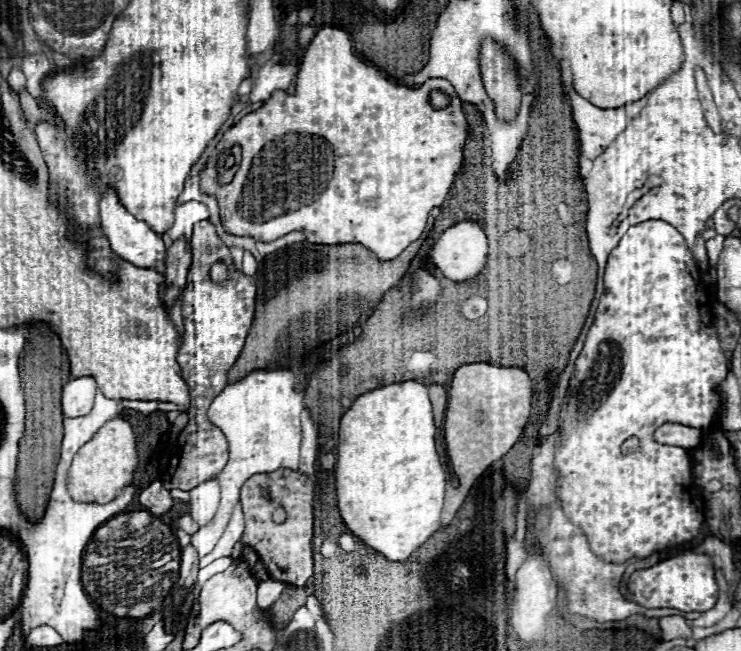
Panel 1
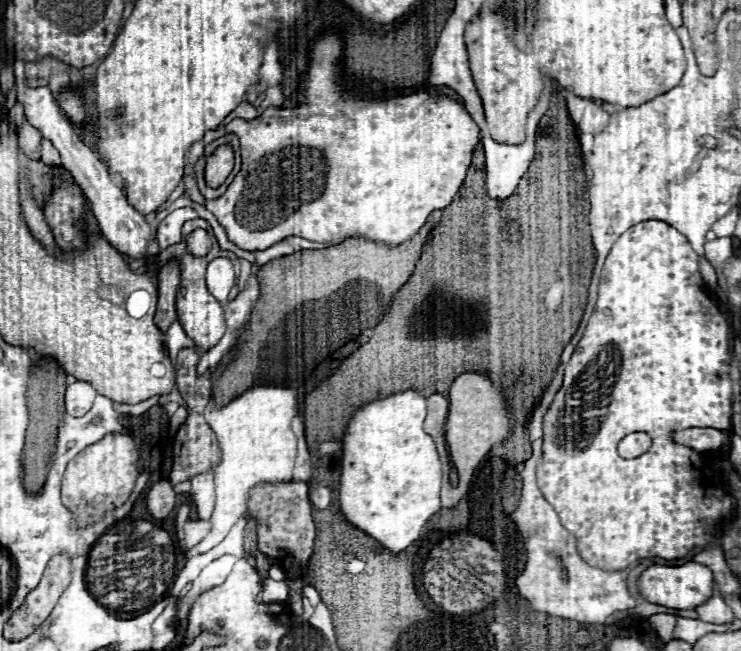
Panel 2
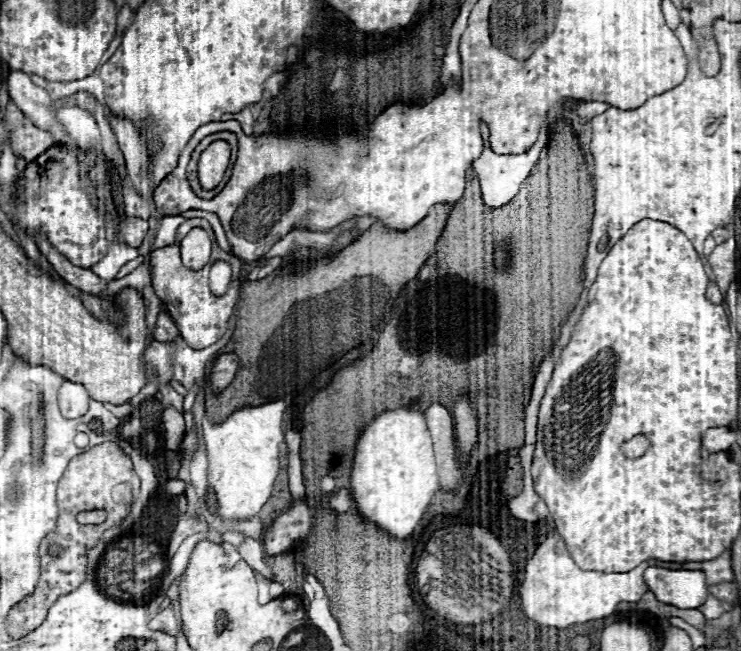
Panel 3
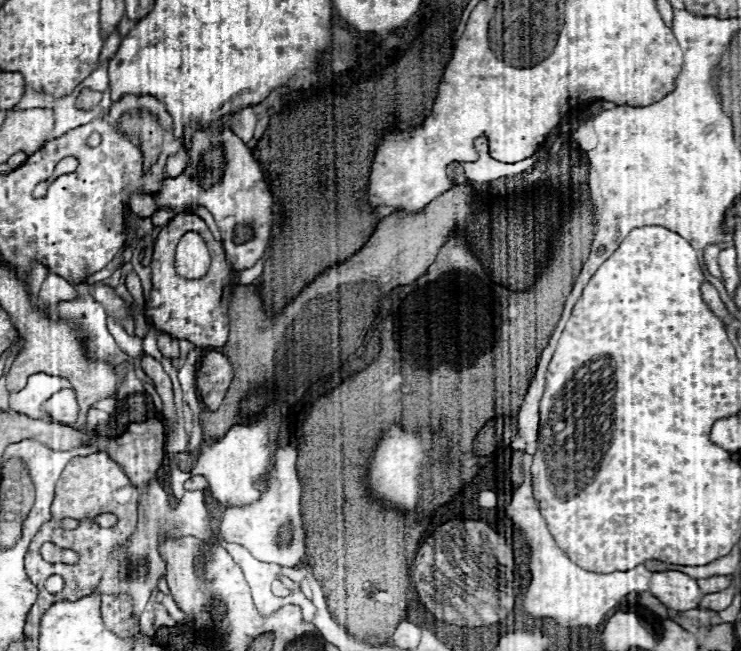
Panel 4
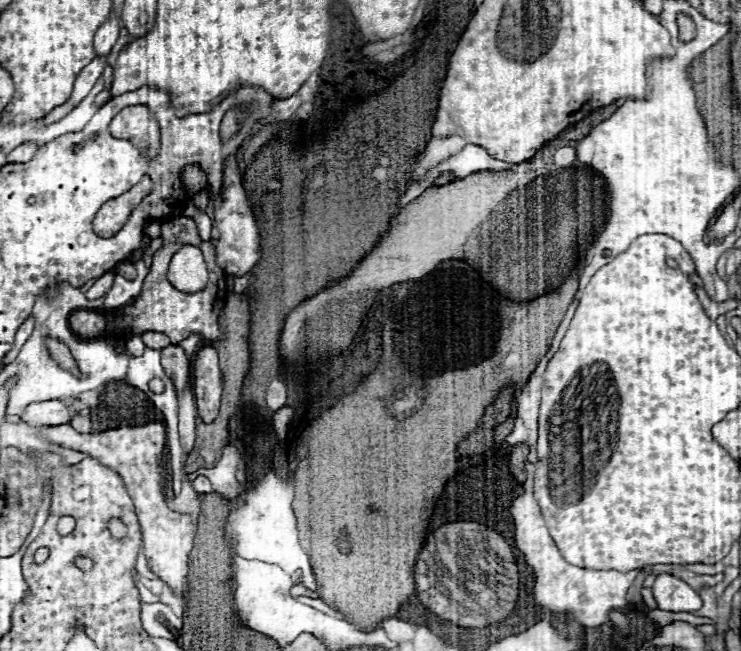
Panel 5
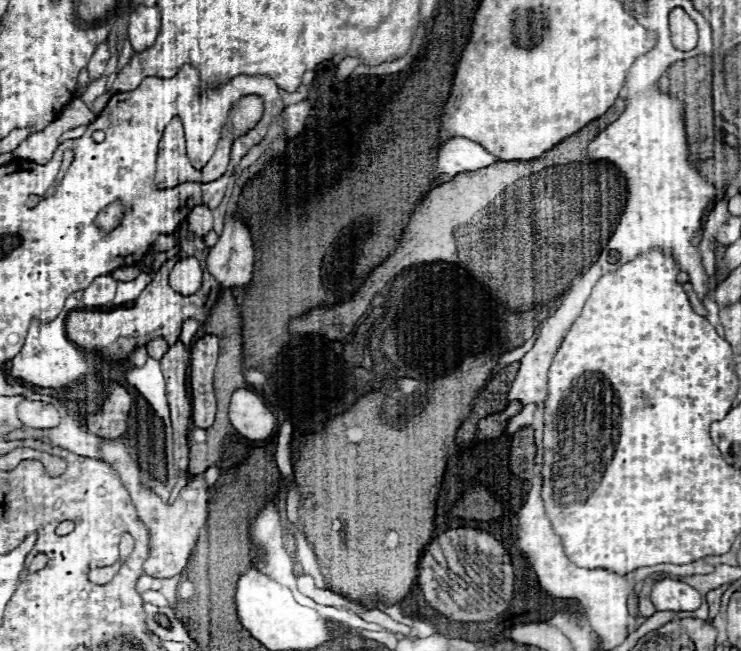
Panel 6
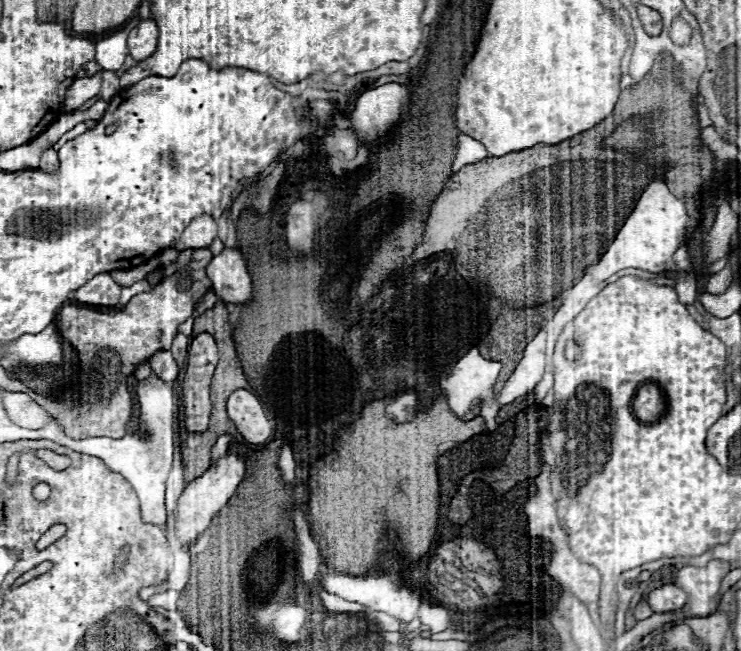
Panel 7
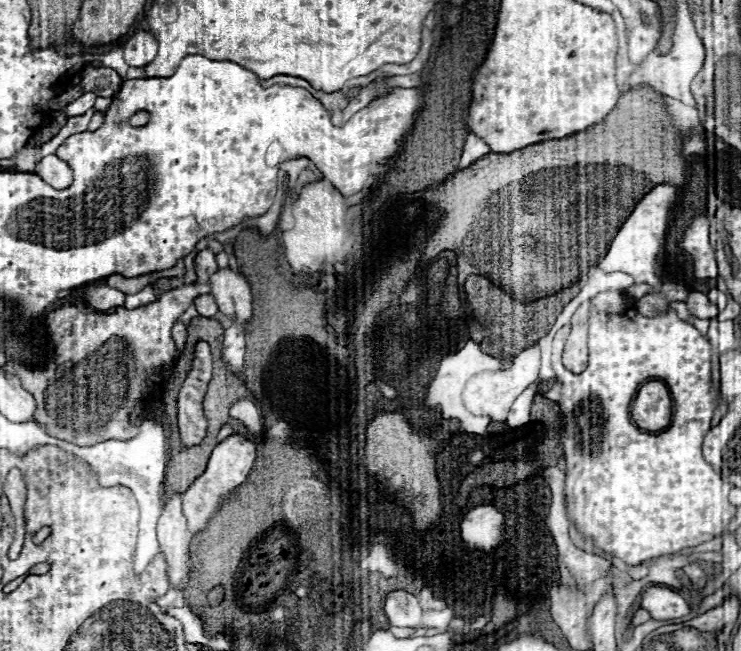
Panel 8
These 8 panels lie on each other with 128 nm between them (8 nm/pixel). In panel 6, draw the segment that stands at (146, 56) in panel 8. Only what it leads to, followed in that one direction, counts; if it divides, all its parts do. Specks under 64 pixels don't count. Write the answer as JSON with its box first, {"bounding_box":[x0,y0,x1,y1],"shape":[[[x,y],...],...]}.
{"bounding_box":[128,6,160,52],"shape":[[[136,6],[128,20],[128,38],[136,52],[150,48],[160,32],[160,12],[156,6]]]}

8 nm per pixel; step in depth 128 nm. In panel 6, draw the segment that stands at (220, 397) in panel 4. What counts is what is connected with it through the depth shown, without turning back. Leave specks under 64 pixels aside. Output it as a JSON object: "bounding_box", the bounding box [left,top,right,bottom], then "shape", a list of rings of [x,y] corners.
{"bounding_box":[190,336,218,428],"shape":[[[204,336],[190,348],[190,387],[192,422],[208,428],[215,421],[217,399],[213,381],[218,360],[218,338]]]}

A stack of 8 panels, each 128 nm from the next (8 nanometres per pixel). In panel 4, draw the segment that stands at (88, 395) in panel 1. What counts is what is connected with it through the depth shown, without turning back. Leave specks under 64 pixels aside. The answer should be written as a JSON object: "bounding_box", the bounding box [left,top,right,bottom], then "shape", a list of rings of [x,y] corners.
{"bounding_box":[44,388,80,424],"shape":[[[70,388],[56,392],[52,398],[44,402],[44,410],[52,416],[52,420],[58,420],[62,424],[74,424],[80,412],[76,392]]]}

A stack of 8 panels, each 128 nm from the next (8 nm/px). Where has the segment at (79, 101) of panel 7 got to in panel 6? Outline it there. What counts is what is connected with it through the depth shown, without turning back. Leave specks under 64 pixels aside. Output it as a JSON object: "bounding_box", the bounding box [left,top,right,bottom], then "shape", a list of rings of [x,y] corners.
{"bounding_box":[88,40,110,80],"shape":[[[104,40],[104,42],[98,44],[96,52],[92,54],[92,58],[90,58],[90,62],[88,62],[90,80],[96,80],[96,78],[100,78],[100,76],[104,74],[104,68],[106,68],[108,58],[110,58],[110,46],[108,46],[108,42]]]}

